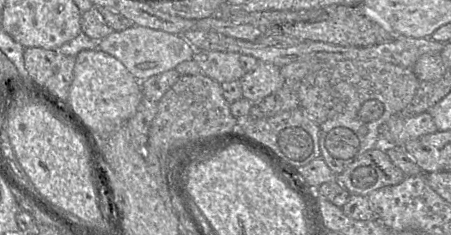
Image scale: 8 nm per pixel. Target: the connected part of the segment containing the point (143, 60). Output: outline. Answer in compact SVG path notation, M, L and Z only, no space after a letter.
M138 25L122 31L113 31L100 40L99 50L117 58L138 81L175 69L180 63L192 59L195 54L195 49L183 35Z

